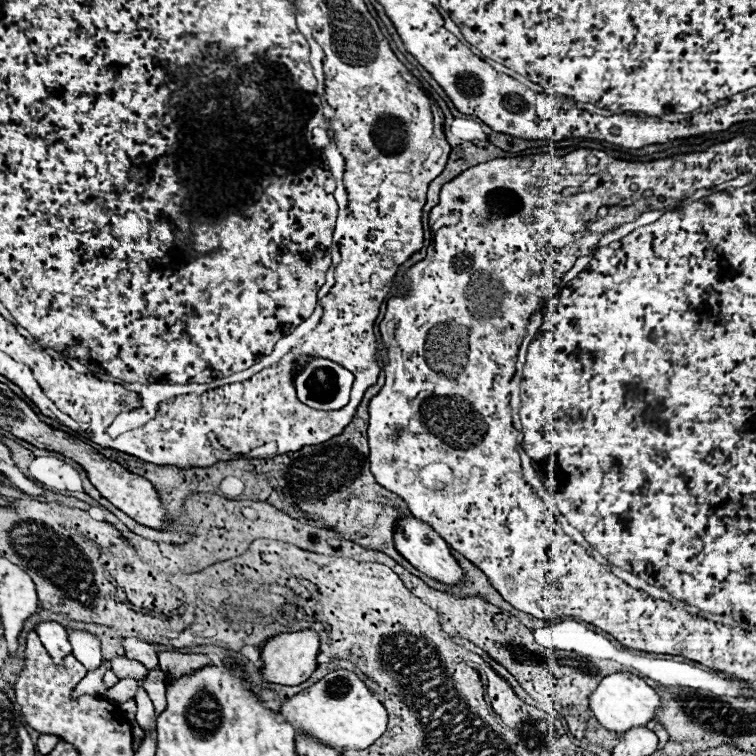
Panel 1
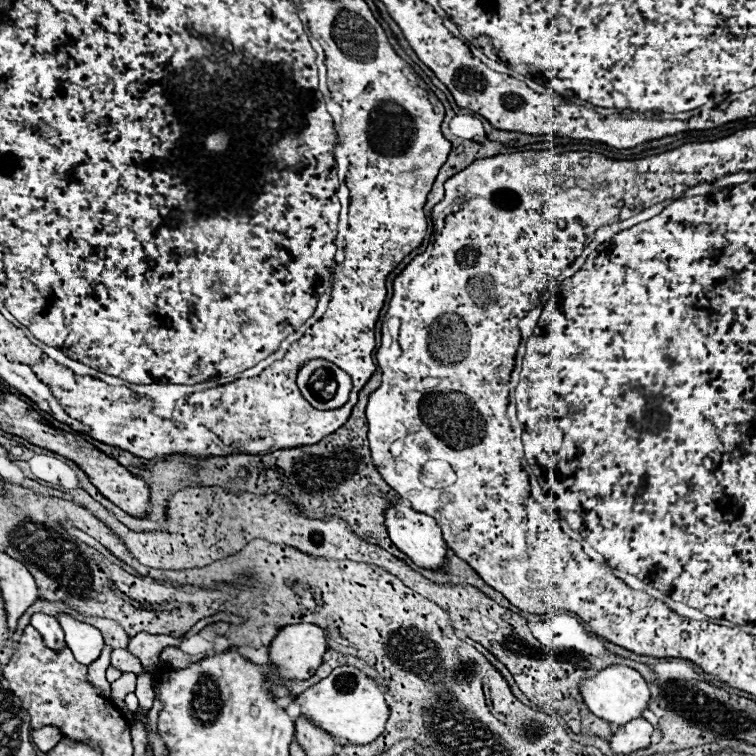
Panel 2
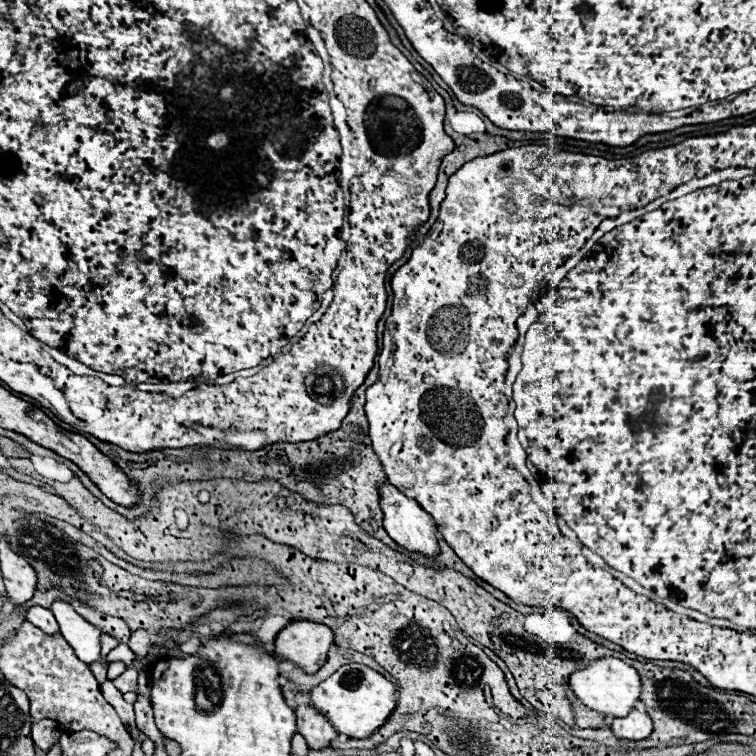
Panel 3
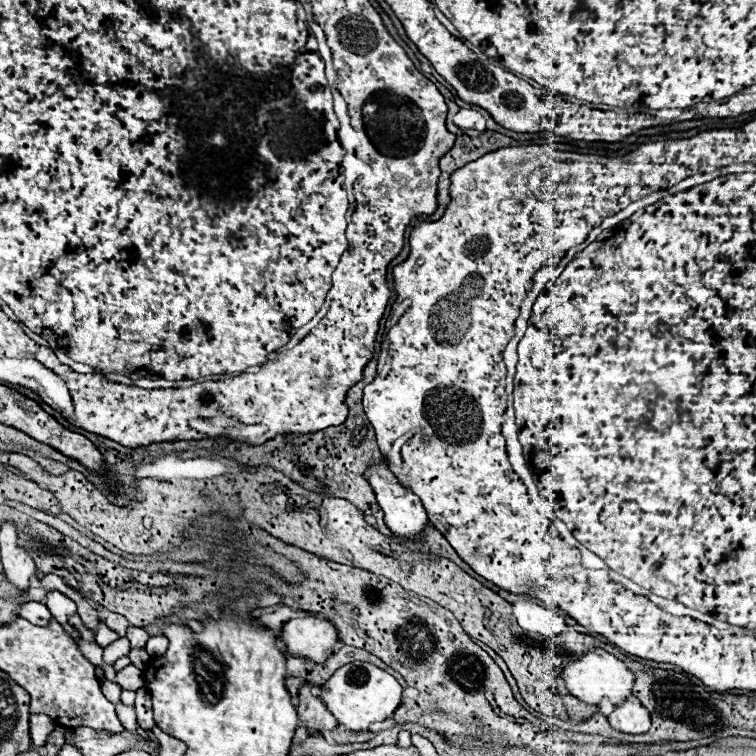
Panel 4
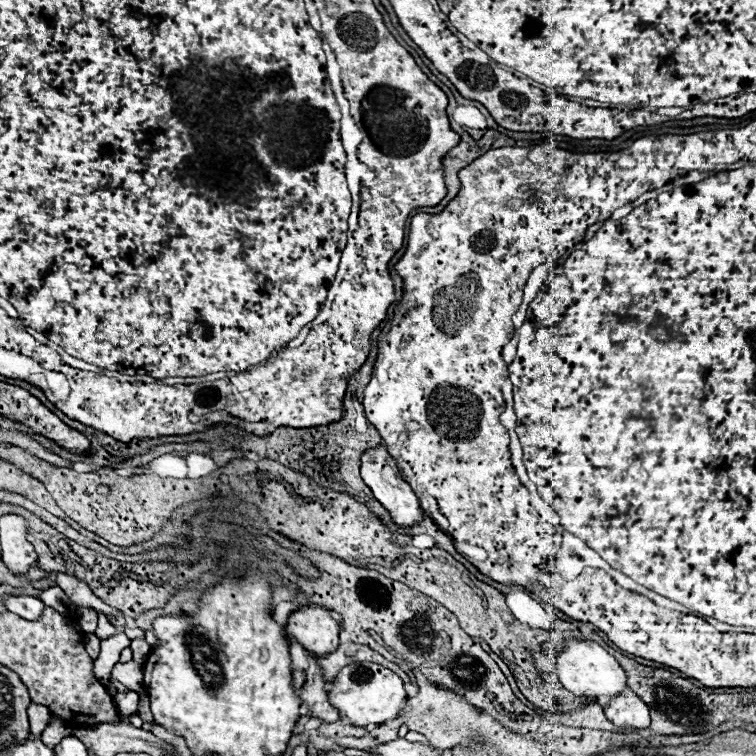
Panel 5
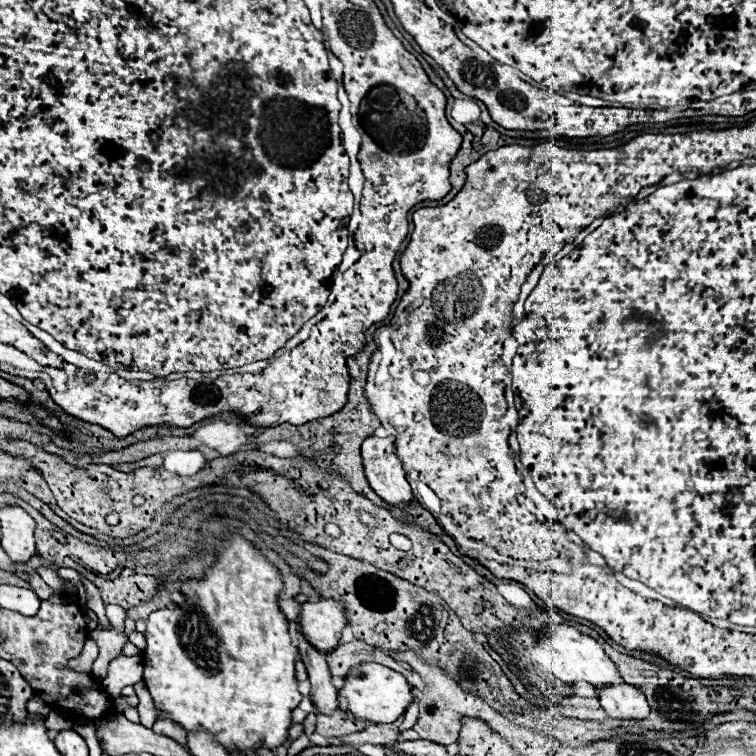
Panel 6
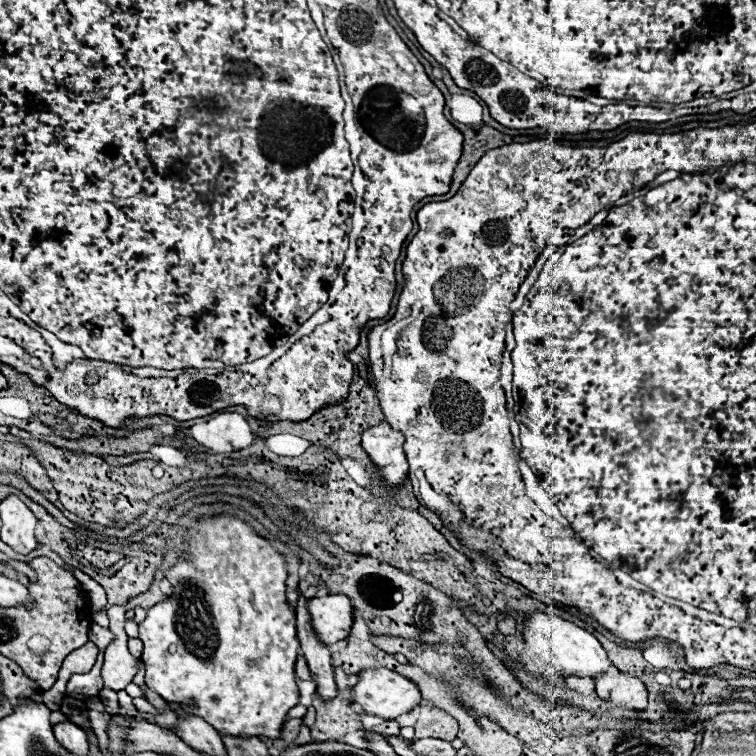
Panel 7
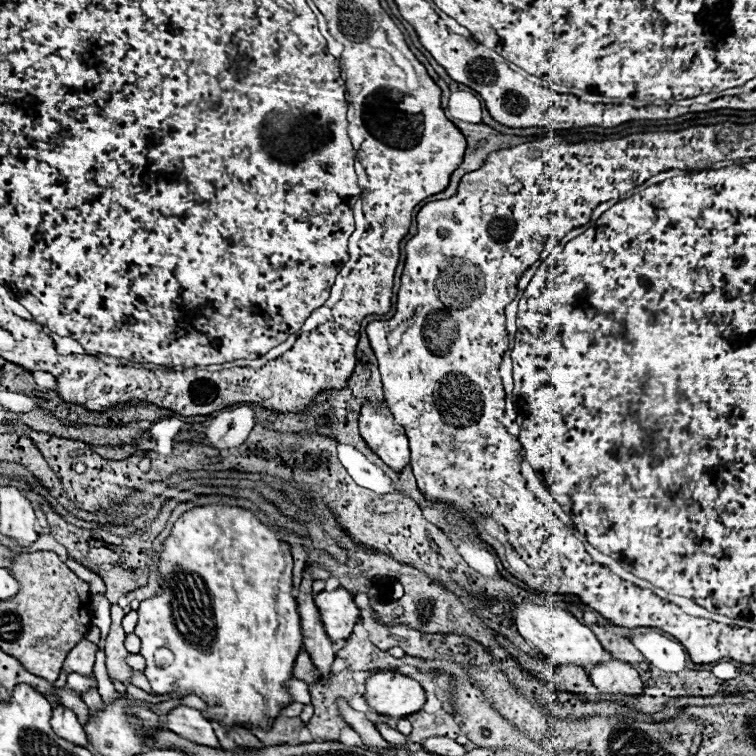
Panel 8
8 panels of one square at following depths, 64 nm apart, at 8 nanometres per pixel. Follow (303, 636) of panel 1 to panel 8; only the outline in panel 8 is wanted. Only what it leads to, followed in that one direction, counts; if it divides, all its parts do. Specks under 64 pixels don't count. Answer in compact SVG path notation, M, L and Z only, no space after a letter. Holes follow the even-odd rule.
M336 588L330 592L320 592L316 594L316 606L332 640L346 640L352 634L352 628L360 618L360 608L348 590Z

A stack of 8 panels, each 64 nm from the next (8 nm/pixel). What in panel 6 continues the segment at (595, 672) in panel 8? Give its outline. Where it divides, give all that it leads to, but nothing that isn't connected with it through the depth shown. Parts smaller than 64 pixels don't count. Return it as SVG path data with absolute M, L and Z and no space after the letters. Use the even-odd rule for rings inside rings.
M610 684L600 688L598 692L602 708L608 712L612 718L634 718L642 720L648 716L650 706L646 702L646 696L642 694L640 688L632 684Z

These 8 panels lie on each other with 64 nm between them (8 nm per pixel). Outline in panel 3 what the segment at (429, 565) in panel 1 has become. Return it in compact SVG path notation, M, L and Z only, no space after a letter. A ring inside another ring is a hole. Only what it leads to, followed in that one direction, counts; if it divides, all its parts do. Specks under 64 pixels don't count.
M384 480L378 484L378 492L380 492L380 508L384 512L384 528L390 534L392 540L398 542L398 546L410 550L410 552L418 552L426 558L432 558L434 554L438 554L438 528L432 522L430 514L424 512L420 508L420 504L408 496L404 496L400 490L396 490L396 486L390 484L390 480Z

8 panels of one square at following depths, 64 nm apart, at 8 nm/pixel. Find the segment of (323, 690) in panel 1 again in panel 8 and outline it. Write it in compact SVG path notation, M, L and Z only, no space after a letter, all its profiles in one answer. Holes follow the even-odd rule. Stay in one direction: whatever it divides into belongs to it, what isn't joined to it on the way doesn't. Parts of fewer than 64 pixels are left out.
M380 670L366 682L364 698L378 714L402 718L422 710L426 692L422 684L410 676Z

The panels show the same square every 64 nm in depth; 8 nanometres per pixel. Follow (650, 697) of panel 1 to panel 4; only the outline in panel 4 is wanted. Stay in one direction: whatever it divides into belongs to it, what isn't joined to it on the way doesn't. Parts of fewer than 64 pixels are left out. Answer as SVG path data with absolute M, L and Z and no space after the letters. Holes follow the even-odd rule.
M590 648L580 656L572 656L562 670L562 678L572 696L594 706L600 706L602 702L610 702L614 706L620 704L632 694L632 684L634 684L632 672L624 666L624 662L602 648Z

